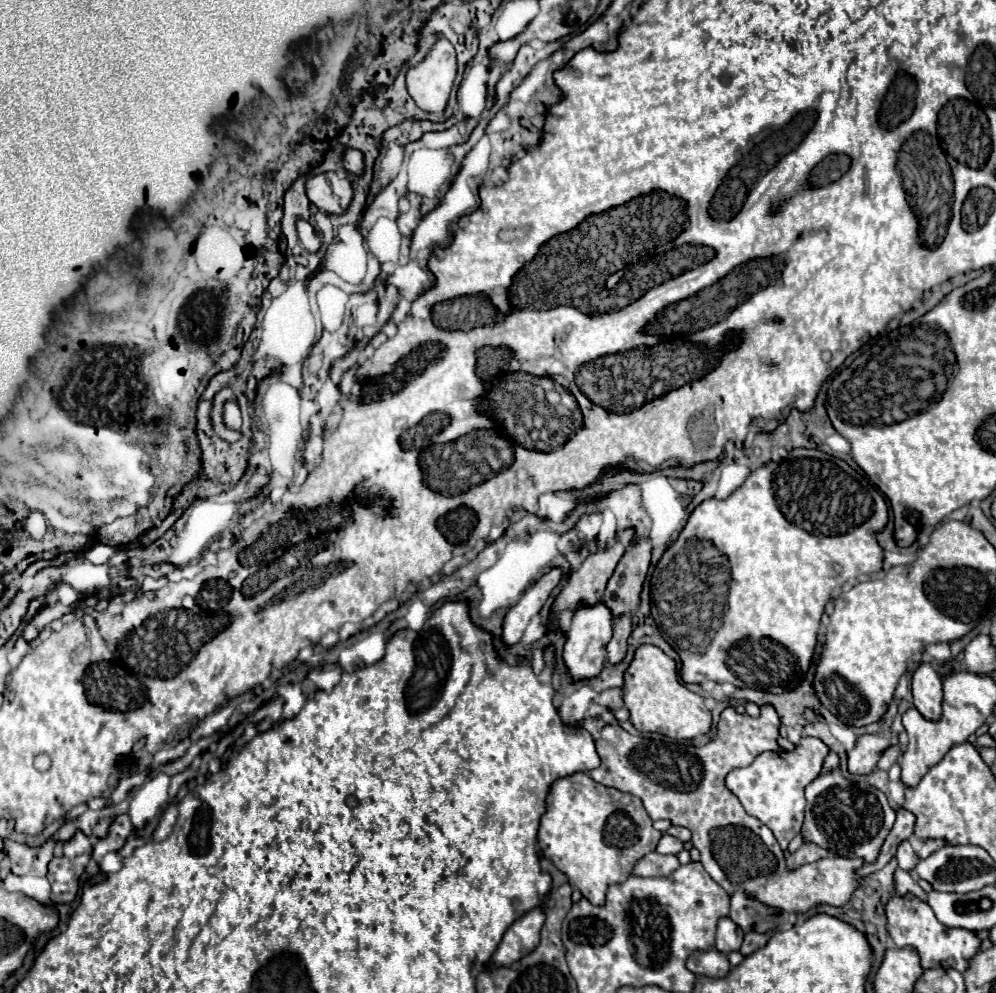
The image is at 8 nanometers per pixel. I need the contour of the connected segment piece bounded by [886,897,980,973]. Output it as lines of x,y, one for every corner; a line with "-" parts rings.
892,897
886,905
886,917
888,917
888,933
894,939
896,947
914,947
920,953
924,969
940,967
940,969
956,969
964,973
972,957
980,951
980,939
974,931
942,925
936,919
934,911
928,907
928,903
920,901
918,897
912,899

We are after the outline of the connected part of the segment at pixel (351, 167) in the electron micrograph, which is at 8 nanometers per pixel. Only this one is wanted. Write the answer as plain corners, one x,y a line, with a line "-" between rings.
346,149
344,153
344,169
356,177
360,177
364,173
364,157
360,151
356,149

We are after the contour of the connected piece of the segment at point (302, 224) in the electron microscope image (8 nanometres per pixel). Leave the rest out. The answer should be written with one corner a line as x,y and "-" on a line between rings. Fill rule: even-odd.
298,221
296,227
298,227
298,237
300,237
304,249
310,253
318,253
322,247
322,239
316,233
316,229
308,221

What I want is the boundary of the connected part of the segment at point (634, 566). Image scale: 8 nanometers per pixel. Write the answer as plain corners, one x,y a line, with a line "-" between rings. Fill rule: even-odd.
642,539
634,547
630,547
616,565
616,571
608,581
602,599
614,619
618,619
620,615
634,615
634,611
638,609
642,583
650,565
650,551
650,541

